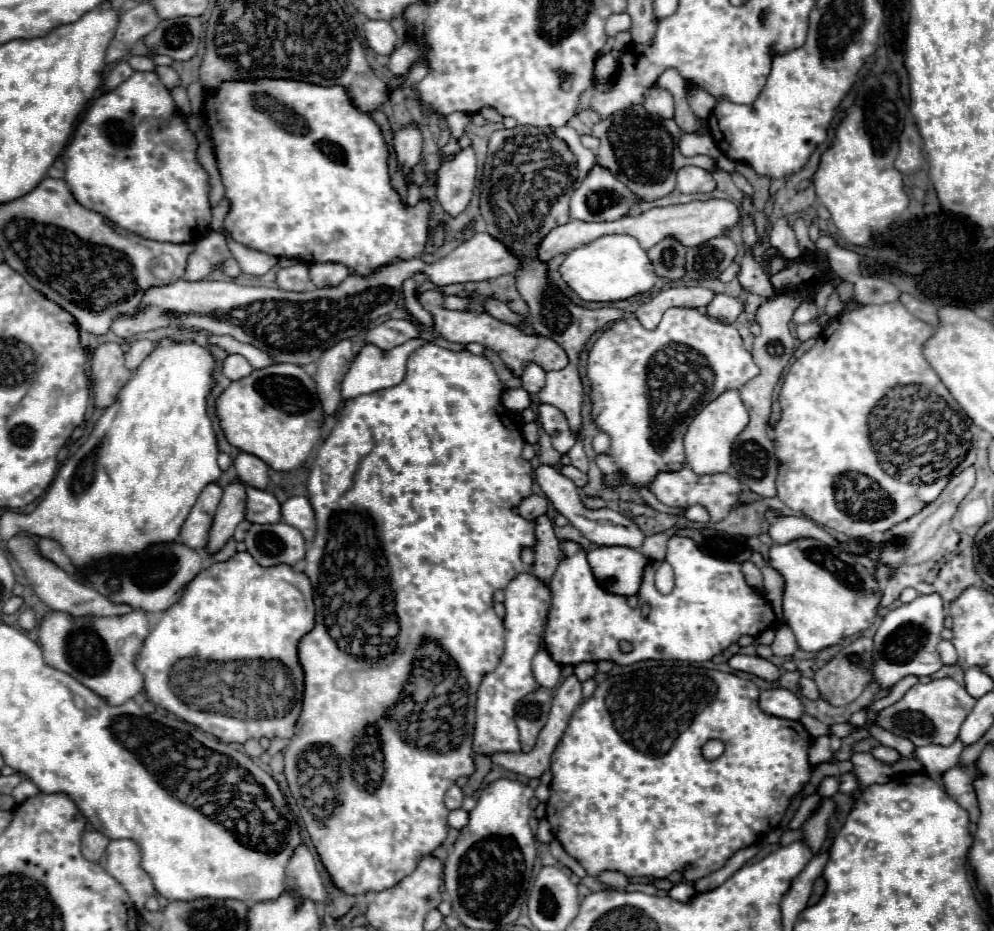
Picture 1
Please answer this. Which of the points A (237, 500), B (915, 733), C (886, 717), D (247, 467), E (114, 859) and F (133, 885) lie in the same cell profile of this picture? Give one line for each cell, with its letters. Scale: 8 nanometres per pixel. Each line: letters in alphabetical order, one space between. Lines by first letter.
A
B C
D
E F

